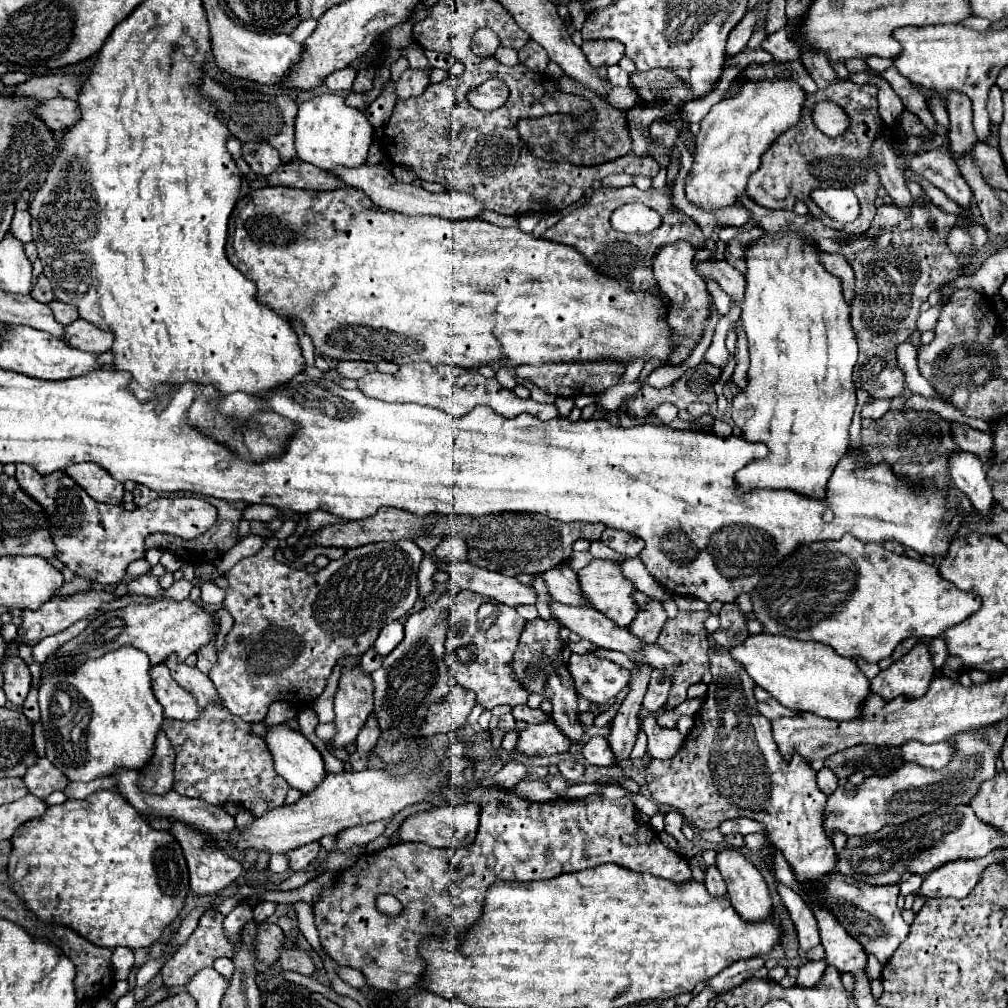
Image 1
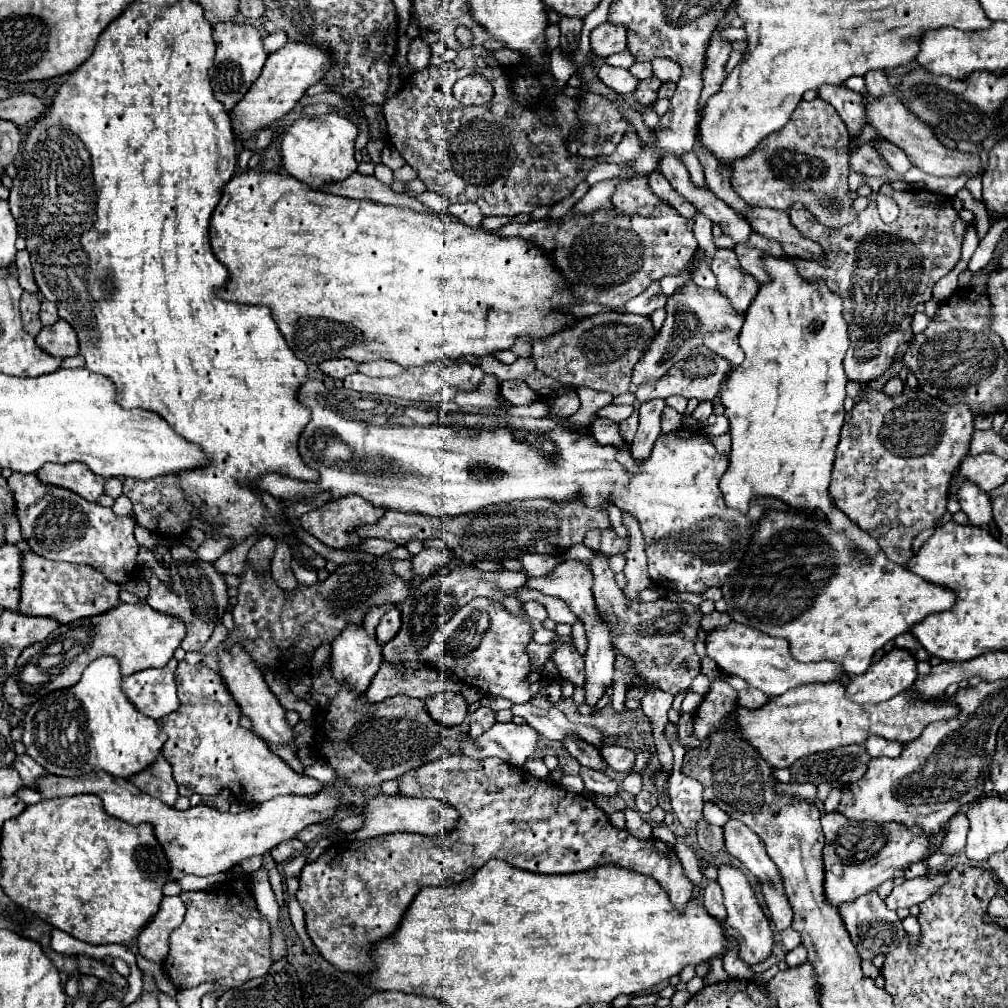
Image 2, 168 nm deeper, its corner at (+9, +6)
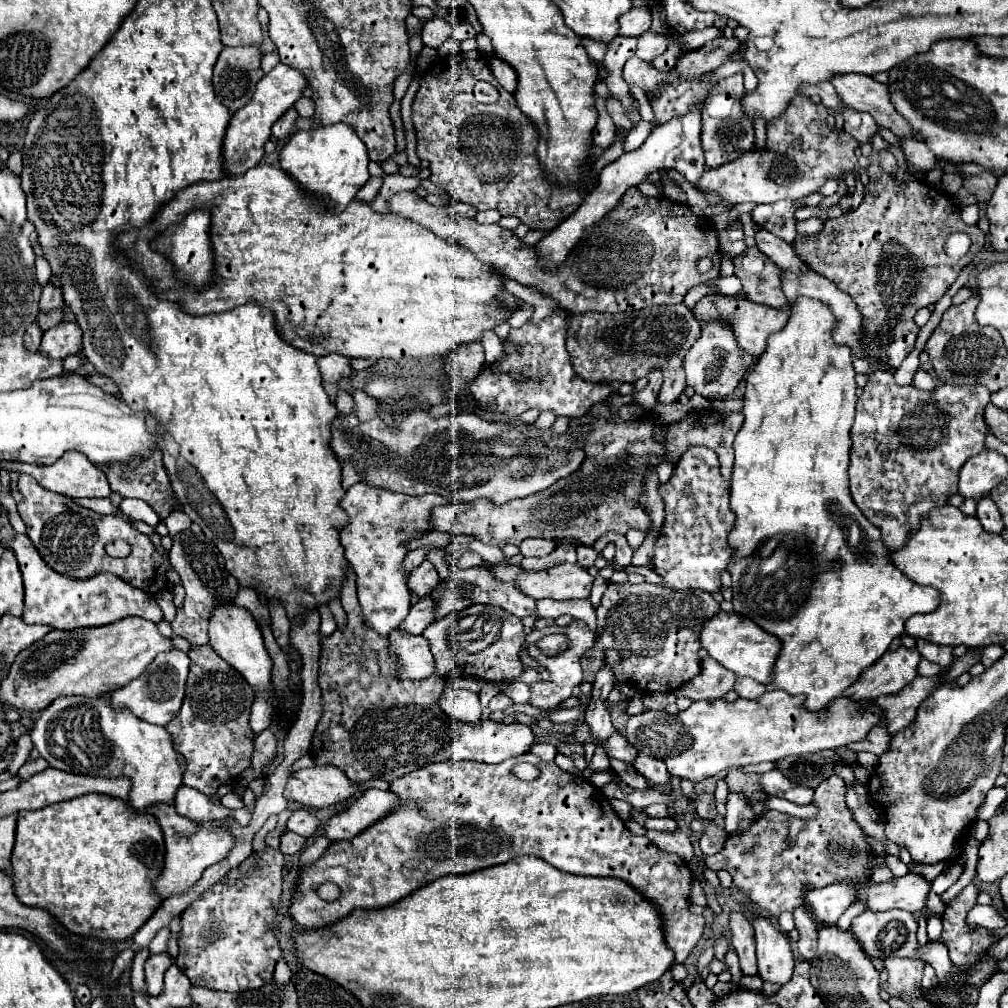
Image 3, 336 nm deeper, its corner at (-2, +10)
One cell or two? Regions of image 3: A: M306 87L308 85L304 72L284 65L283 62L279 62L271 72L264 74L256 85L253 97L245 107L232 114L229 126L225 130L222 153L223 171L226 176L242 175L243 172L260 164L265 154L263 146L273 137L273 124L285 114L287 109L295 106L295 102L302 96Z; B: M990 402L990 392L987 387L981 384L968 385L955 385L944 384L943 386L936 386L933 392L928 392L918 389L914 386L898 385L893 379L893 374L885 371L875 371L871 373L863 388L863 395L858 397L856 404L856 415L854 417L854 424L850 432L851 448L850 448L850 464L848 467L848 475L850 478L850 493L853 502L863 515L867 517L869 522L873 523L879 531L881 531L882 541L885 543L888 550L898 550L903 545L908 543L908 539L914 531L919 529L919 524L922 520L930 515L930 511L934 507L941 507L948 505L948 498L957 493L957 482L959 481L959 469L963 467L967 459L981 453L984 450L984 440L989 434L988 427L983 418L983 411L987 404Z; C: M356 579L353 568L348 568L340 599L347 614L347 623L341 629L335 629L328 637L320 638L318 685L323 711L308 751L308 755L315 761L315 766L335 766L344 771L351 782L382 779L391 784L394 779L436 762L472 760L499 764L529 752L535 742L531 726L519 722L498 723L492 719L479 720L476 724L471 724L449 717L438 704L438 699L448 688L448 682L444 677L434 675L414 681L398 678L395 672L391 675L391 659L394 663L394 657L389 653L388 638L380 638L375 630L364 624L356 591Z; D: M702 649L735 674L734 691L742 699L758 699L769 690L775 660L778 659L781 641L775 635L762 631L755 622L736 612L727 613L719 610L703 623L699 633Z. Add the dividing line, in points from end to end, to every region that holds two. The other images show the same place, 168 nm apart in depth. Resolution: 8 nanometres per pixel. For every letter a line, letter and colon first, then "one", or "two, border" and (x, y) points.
A: one
B: one
C: one
D: two, border (736, 676), (753, 678), (768, 687)

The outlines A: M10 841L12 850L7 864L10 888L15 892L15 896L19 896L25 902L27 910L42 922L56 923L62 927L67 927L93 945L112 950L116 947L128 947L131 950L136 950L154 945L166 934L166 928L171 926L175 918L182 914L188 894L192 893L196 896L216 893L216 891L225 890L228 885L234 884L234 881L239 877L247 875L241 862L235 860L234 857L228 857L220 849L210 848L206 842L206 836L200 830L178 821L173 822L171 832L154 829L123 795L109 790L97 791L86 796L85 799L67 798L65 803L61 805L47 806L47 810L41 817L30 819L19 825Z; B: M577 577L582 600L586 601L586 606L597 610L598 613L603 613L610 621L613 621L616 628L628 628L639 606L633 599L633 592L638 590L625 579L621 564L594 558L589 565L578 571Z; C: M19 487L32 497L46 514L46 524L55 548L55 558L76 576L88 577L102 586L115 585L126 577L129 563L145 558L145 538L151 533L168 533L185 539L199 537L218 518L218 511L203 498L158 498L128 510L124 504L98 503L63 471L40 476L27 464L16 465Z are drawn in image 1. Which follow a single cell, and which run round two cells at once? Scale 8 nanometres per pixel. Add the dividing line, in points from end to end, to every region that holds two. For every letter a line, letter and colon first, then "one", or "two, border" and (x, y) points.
A: two, border (171, 832), (180, 846), (185, 859), (189, 878), (189, 890), (191, 892)
B: one
C: one

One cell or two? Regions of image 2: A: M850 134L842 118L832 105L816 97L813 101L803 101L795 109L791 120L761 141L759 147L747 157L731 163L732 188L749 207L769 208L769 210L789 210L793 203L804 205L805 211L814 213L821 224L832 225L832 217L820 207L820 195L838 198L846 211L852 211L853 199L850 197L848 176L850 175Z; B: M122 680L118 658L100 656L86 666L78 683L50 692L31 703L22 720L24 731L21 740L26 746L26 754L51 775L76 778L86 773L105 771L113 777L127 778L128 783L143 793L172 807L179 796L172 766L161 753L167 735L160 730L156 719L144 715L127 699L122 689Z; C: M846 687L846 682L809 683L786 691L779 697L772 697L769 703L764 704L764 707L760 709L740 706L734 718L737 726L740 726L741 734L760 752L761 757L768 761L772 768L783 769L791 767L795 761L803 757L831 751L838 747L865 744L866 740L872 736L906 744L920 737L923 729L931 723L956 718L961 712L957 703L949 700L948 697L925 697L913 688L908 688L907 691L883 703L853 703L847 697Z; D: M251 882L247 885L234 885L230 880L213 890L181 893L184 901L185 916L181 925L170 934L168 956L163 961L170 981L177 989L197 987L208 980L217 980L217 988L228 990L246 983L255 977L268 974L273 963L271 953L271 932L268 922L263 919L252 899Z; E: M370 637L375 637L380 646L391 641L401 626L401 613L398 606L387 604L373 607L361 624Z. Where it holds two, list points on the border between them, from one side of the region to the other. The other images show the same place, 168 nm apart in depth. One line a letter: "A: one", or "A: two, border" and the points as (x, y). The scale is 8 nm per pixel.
A: one
B: two, border (160, 751), (147, 766), (127, 778)
C: one
D: one
E: two, border (391, 606), (375, 626), (375, 636)

